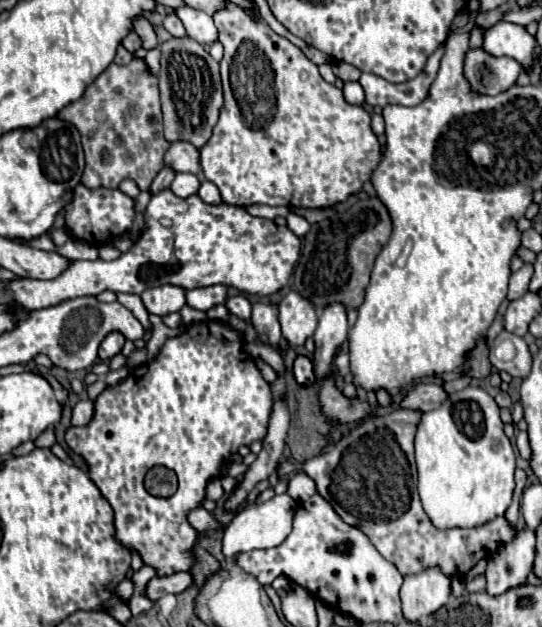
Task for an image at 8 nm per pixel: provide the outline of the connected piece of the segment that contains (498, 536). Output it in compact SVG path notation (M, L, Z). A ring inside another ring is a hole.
M397 409L389 415L381 415L375 419L367 419L361 423L361 427L353 429L341 441L335 445L333 451L313 457L307 463L303 463L303 471L317 483L317 493L323 495L333 509L343 517L345 523L359 527L371 543L377 547L377 551L389 559L401 575L419 573L427 567L441 567L447 575L463 577L481 557L493 555L499 545L509 543L515 537L515 529L509 527L505 517L497 517L495 521L473 527L473 529L437 529L425 515L419 493L417 493L417 469L415 469L415 453L413 453L413 439L417 433L417 425L421 421L421 411L415 409Z

